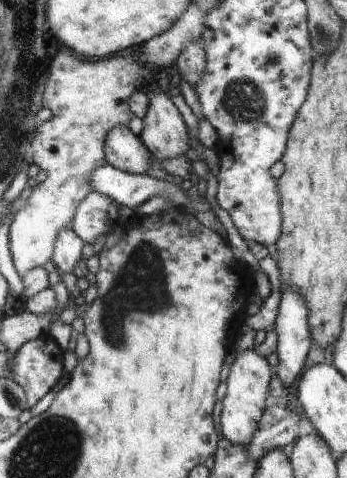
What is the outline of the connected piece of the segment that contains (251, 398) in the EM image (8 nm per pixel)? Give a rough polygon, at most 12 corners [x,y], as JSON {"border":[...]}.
{"border":[[253,349],[232,357],[222,435],[247,448],[265,414],[270,364]]}

